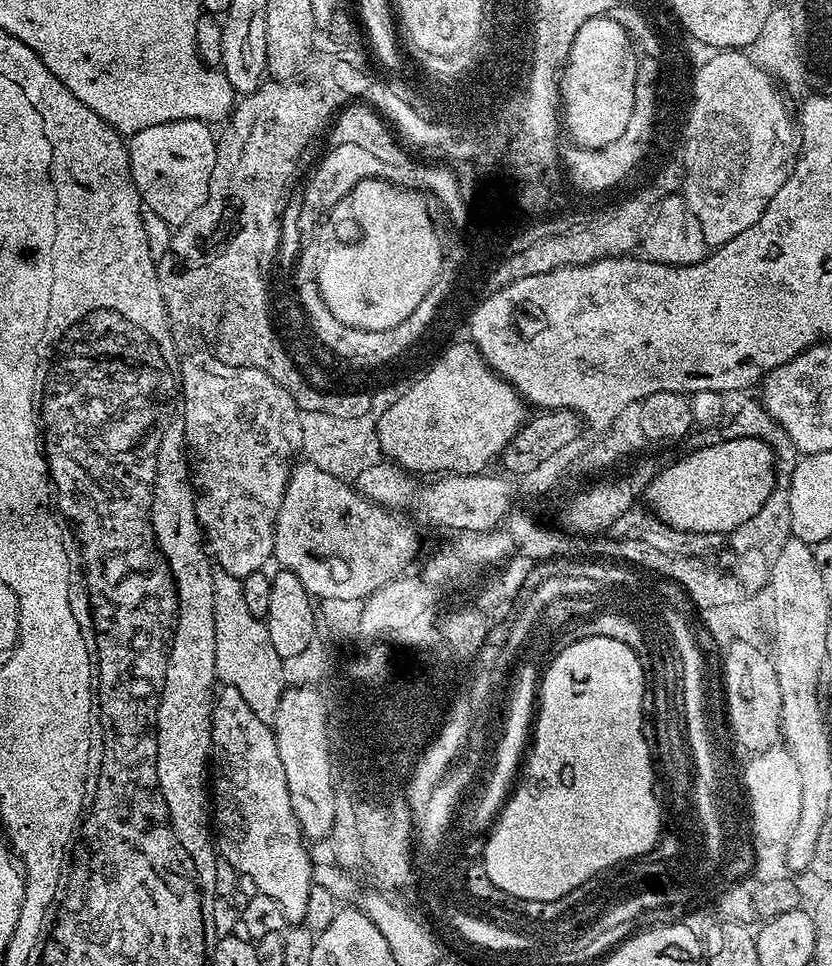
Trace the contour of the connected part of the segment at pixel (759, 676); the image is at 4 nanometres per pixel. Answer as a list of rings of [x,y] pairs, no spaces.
[[[736,641],[723,655],[724,658],[724,692],[726,694],[726,708],[728,720],[737,742],[749,753],[759,754],[769,751],[781,735],[781,692],[777,678],[775,663],[756,649],[748,641]]]

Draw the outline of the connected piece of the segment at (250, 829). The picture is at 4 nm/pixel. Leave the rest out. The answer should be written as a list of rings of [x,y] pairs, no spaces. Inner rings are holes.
[[[227,686],[219,689],[212,706],[210,760],[214,765],[214,775],[210,780],[210,792],[214,797],[214,840],[219,855],[229,859],[231,866],[245,881],[252,880],[252,888],[257,893],[278,902],[288,922],[303,921],[314,883],[314,860],[308,857],[309,845],[290,802],[286,769],[282,767],[282,758],[278,758],[276,734],[269,721],[258,718],[258,714],[250,710],[249,703],[238,690]]]

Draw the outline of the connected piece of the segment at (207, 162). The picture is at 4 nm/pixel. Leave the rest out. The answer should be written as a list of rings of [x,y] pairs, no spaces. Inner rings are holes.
[[[171,120],[158,126],[146,126],[146,130],[133,132],[128,144],[128,161],[132,181],[138,190],[143,207],[156,215],[157,221],[169,226],[184,224],[206,202],[210,190],[210,174],[214,174],[216,161],[217,133],[211,132],[203,120]]]

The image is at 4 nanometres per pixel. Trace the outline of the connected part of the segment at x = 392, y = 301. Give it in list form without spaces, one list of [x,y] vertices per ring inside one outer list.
[[[371,178],[358,182],[353,190],[356,191],[356,213],[360,216],[360,224],[364,224],[364,241],[356,244],[356,248],[340,248],[340,252],[332,252],[332,256],[328,256],[328,264],[324,264],[324,276],[320,276],[320,280],[324,280],[324,297],[327,303],[332,303],[336,316],[348,320],[348,324],[357,324],[365,328],[388,328],[388,324],[404,320],[404,316],[408,316],[408,312],[416,308],[416,304],[420,301],[420,292],[424,292],[424,288],[432,284],[432,270],[436,268],[436,240],[434,233],[428,232],[426,217],[420,216],[420,200],[416,200],[416,196],[410,196],[408,188],[402,188],[388,180]]]

